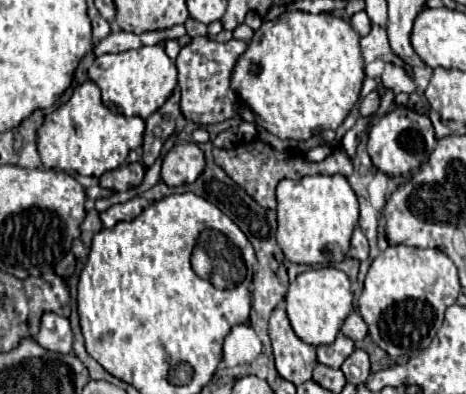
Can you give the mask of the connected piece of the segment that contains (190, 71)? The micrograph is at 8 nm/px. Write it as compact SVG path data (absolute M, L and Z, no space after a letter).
M193 37L185 47L181 47L181 53L175 61L179 71L179 89L181 89L181 113L191 119L195 125L209 125L209 123L221 123L225 119L237 117L235 111L235 93L229 87L231 69L237 61L237 57L247 49L245 41L231 39L227 43L213 41L209 37Z

